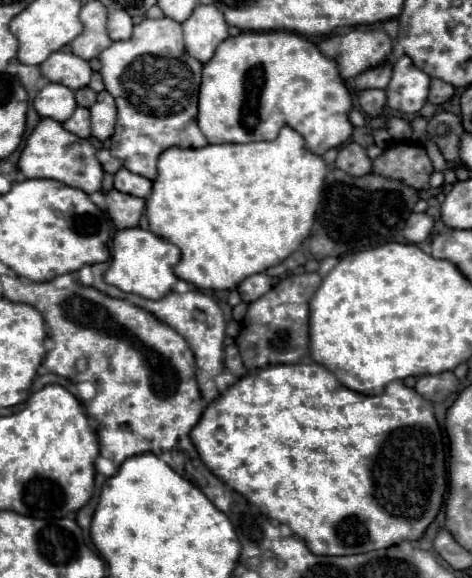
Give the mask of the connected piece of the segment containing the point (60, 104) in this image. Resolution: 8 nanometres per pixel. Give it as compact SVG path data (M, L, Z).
M48 83L34 99L34 109L40 117L50 117L64 123L76 109L74 91L60 83Z

